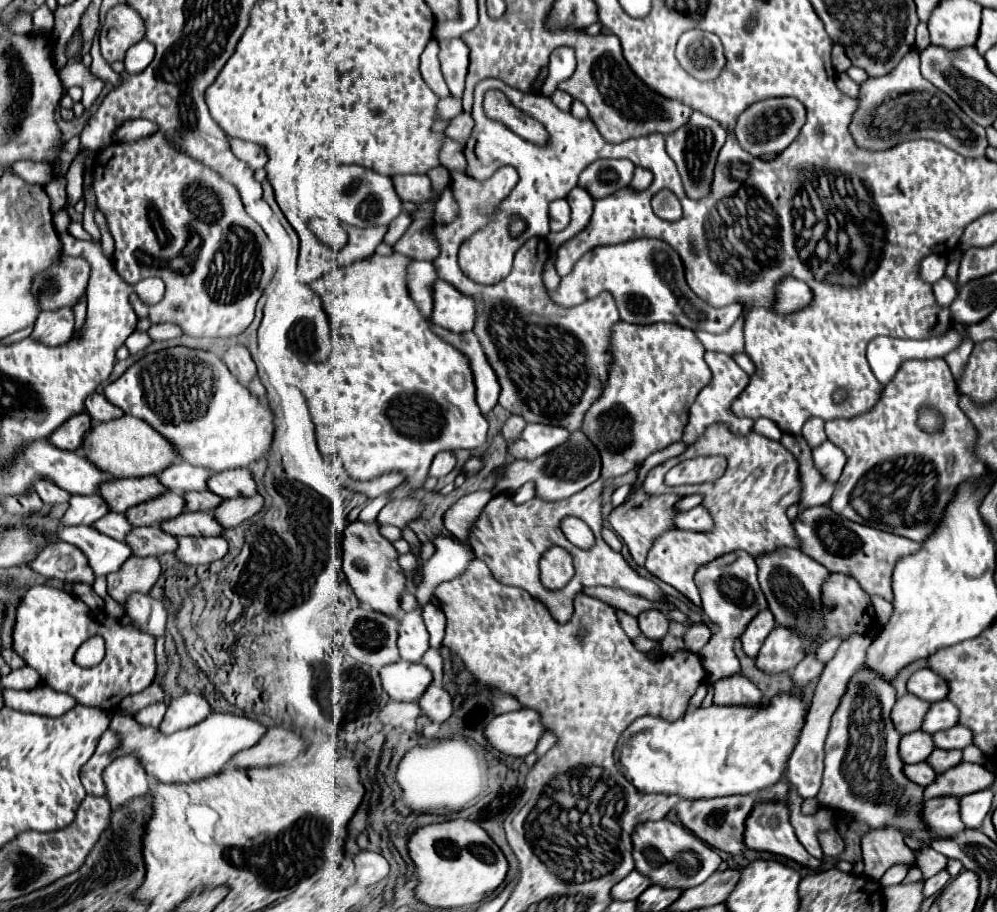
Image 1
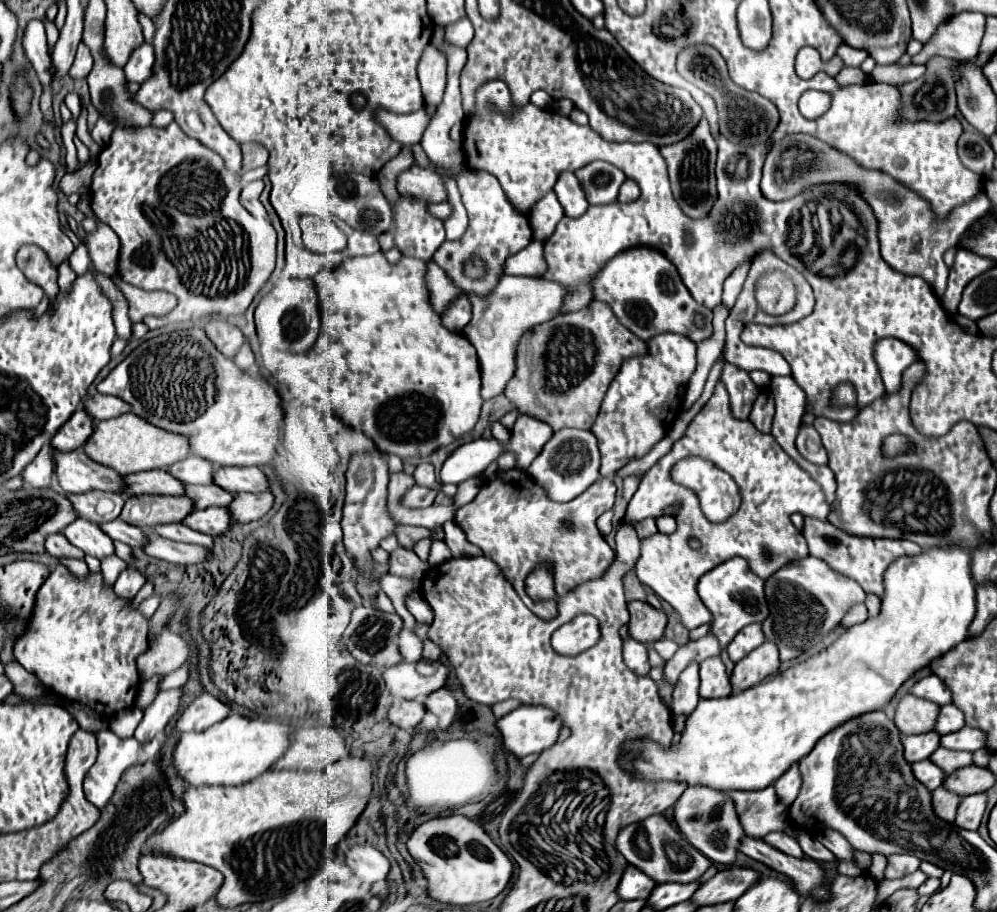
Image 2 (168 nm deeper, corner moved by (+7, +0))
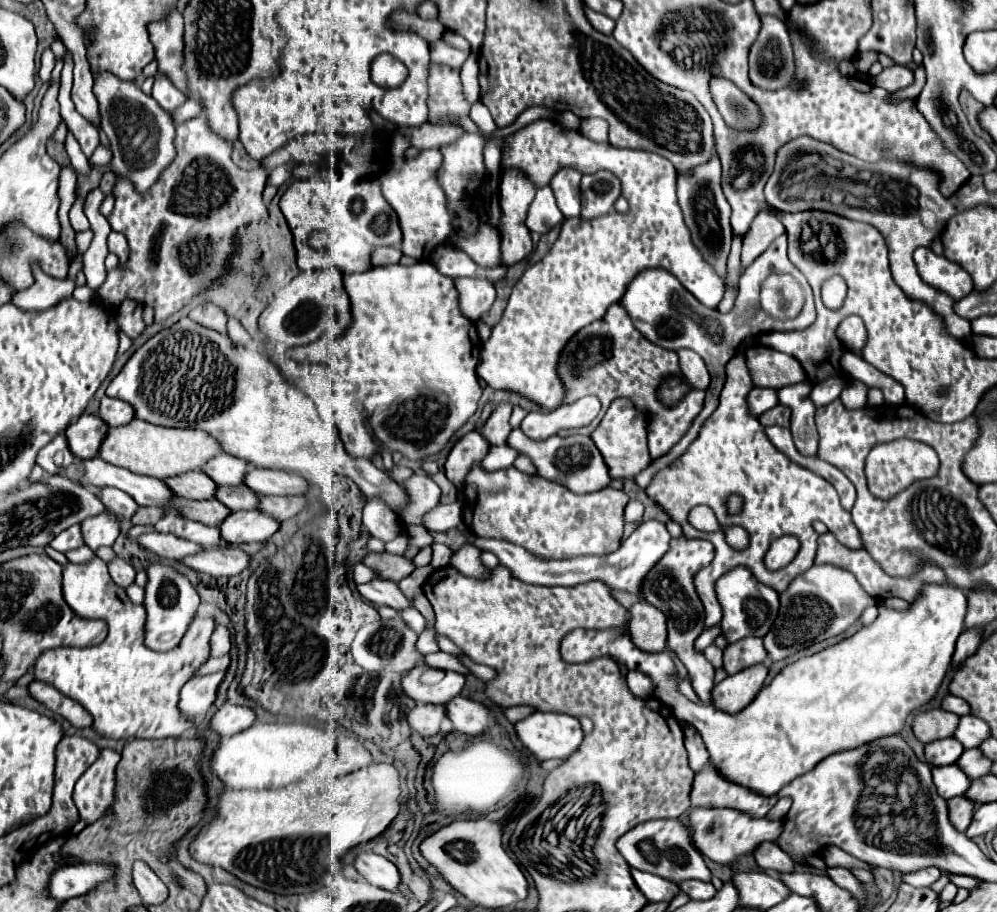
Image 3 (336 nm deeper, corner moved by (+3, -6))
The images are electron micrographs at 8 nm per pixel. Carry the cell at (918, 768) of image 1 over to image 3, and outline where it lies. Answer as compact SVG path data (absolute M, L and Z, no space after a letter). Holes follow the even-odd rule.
M956 765L934 767L932 769L932 779L934 779L934 785L938 789L938 795L942 795L944 799L964 795L968 785L970 785L968 775L964 775Z

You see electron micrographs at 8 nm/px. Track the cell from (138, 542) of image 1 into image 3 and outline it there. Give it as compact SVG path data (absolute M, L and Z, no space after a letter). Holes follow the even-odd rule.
M212 547L200 551L198 555L190 555L190 559L180 559L182 565L208 573L212 577L232 577L238 575L250 561L250 555L238 547Z

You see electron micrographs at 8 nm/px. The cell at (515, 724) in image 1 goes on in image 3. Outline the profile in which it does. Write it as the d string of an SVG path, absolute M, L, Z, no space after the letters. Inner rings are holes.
M534 711L514 727L520 743L538 761L564 759L576 751L584 739L578 719L564 713Z

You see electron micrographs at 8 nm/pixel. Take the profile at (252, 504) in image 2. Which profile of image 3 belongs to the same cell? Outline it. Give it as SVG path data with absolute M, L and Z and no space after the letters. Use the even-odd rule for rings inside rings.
M260 497L258 509L266 515L274 515L278 521L294 517L304 507L304 497Z

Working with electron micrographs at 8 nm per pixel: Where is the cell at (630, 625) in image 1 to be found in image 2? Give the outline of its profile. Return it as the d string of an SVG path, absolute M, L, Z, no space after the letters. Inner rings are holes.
M628 637L624 641L624 663L628 665L630 671L634 671L640 677L648 675L650 663L648 663L648 649L646 649L646 645L634 641L632 637Z

